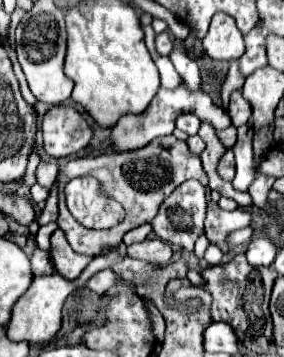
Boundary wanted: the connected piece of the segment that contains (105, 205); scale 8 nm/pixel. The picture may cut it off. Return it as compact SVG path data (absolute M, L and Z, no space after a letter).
M90 177L75 178L65 187L66 205L70 213L86 227L108 229L124 221L124 209L98 191L98 183Z

